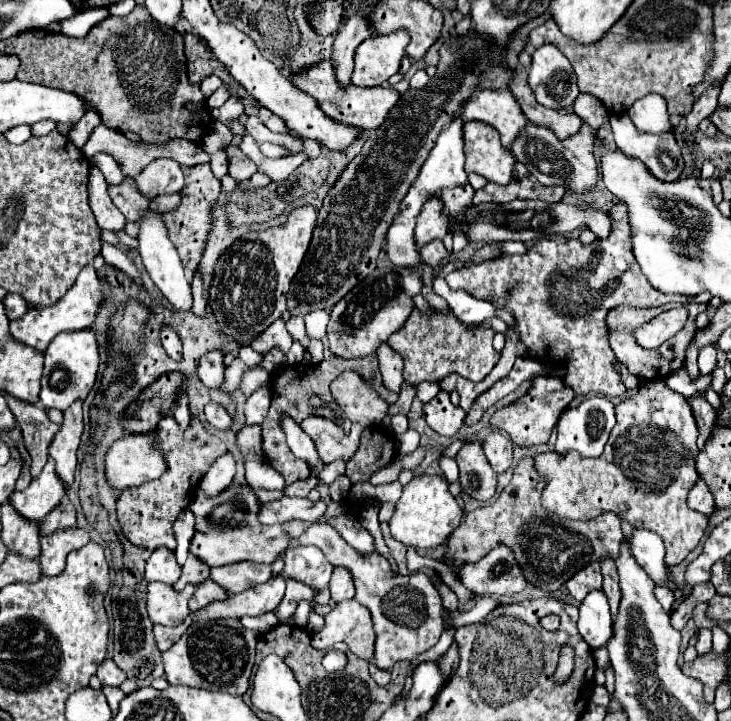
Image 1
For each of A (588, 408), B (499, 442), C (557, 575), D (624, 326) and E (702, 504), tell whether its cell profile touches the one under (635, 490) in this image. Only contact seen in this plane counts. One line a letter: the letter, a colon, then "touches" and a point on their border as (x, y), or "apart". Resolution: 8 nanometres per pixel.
A: touches (604, 445)
B: apart
C: touches (554, 511)
D: touches (652, 380)
E: touches (687, 502)

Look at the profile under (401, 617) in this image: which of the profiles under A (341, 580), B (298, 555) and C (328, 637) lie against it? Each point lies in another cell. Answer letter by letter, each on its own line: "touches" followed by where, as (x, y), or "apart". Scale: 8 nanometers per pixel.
A: touches (351, 575)
B: touches (321, 551)
C: touches (372, 624)

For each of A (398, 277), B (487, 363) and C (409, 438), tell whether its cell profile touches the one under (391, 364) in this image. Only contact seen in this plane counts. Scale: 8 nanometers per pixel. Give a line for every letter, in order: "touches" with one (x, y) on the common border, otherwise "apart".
A: touches (379, 346)
B: touches (401, 357)
C: apart

